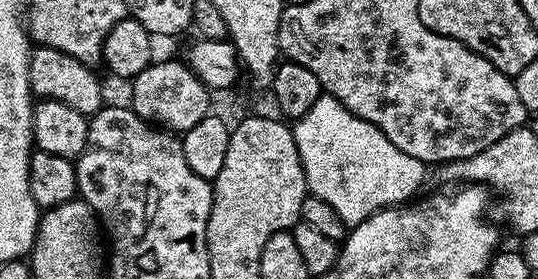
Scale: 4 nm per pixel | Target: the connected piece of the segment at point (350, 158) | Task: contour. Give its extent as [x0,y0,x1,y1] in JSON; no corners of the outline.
[292,94,426,228]

